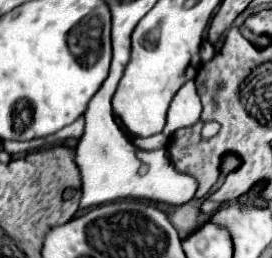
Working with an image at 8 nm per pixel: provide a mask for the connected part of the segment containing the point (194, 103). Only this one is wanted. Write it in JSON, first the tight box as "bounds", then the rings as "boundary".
{"bounds":[163,82,203,136],"boundary":[[[187,82],[171,102],[163,134],[171,136],[179,128],[197,124],[201,120],[201,112],[203,112],[203,104],[197,94],[197,86],[195,82]]]}

